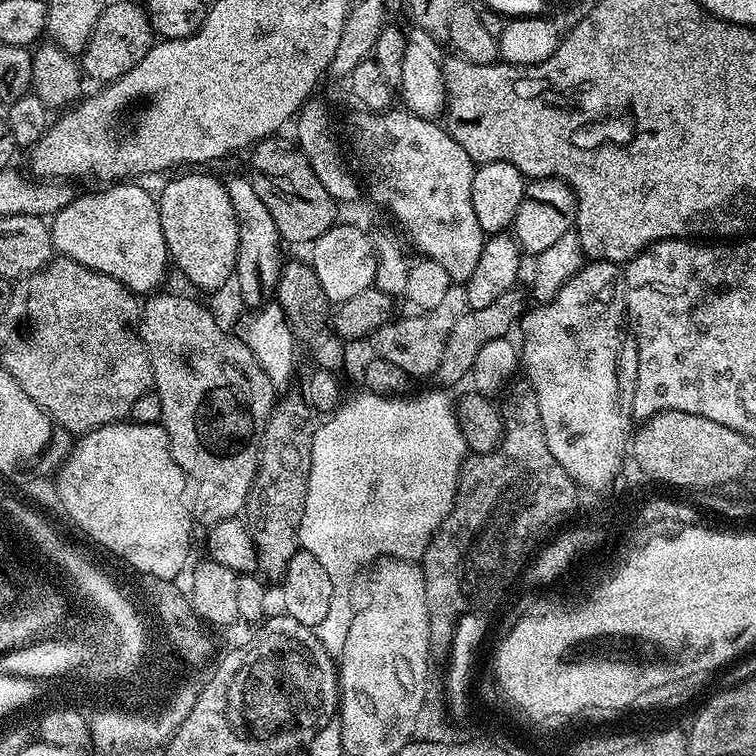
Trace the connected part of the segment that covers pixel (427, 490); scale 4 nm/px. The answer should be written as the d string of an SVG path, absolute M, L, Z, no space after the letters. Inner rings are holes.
M361 390L353 400L345 399L324 425L317 427L312 433L312 457L310 458L310 478L306 490L304 513L300 518L299 547L305 552L314 554L318 562L328 571L329 576L339 580L348 580L363 564L371 565L381 558L395 558L416 562L423 557L432 541L434 533L440 529L442 522L450 514L452 503L456 500L456 489L460 486L460 470L469 455L470 449L464 429L460 427L454 400L447 396L447 391L424 392L421 396L408 396L403 400L400 394L381 394L376 391Z

